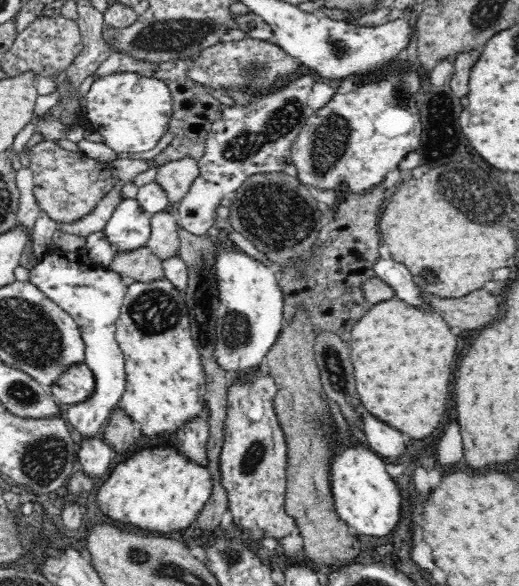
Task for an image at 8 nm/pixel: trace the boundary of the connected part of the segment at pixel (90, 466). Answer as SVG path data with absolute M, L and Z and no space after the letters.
M96 436L82 439L76 456L82 465L82 472L94 479L110 469L115 451L112 446L104 442L102 436Z

